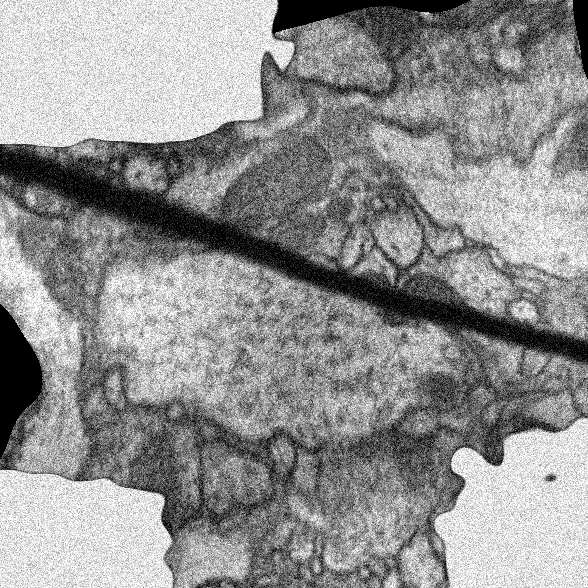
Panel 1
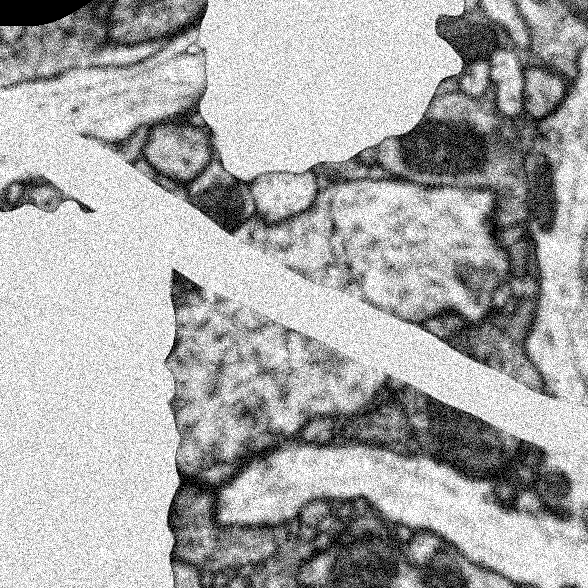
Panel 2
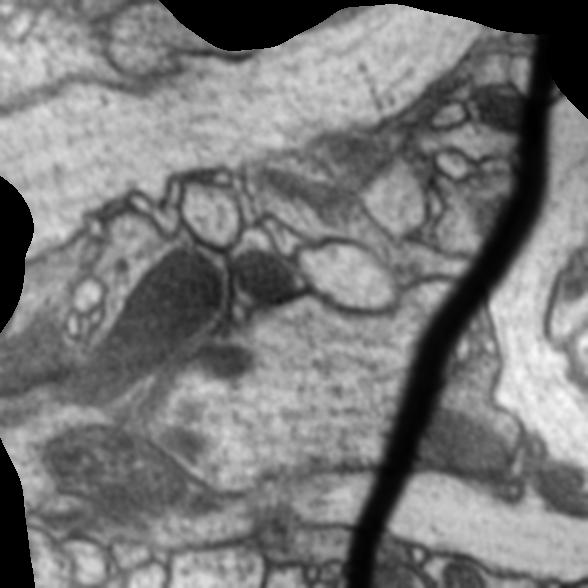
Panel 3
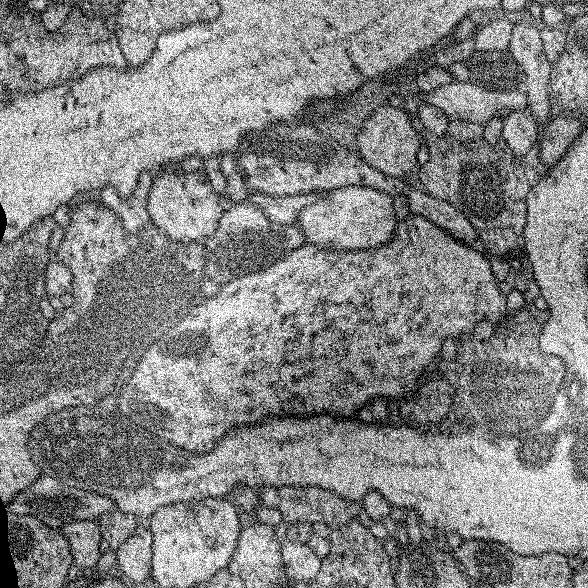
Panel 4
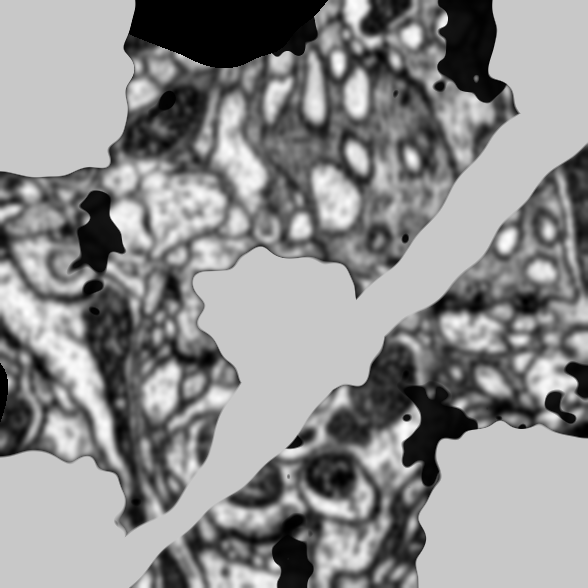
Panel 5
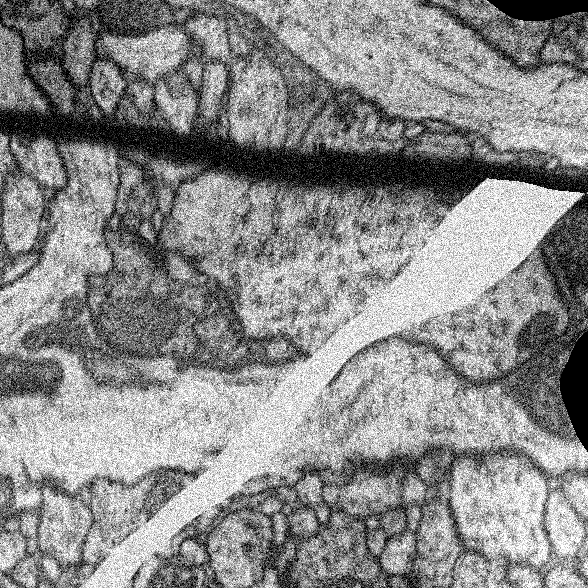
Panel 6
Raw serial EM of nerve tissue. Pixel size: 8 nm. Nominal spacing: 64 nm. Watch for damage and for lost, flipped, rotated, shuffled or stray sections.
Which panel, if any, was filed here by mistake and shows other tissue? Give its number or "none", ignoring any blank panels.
5

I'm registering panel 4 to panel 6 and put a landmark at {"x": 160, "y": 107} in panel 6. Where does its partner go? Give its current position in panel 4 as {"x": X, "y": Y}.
{"x": 478, "y": 141}

